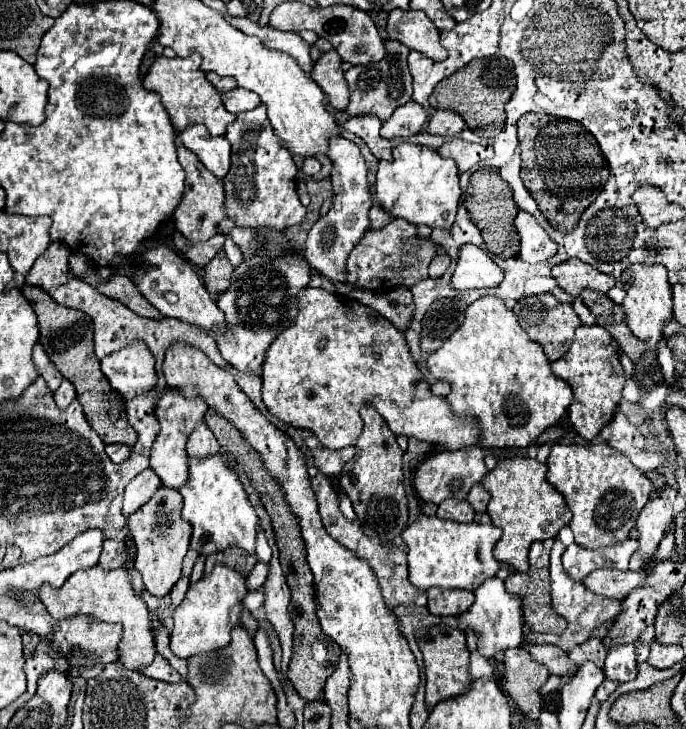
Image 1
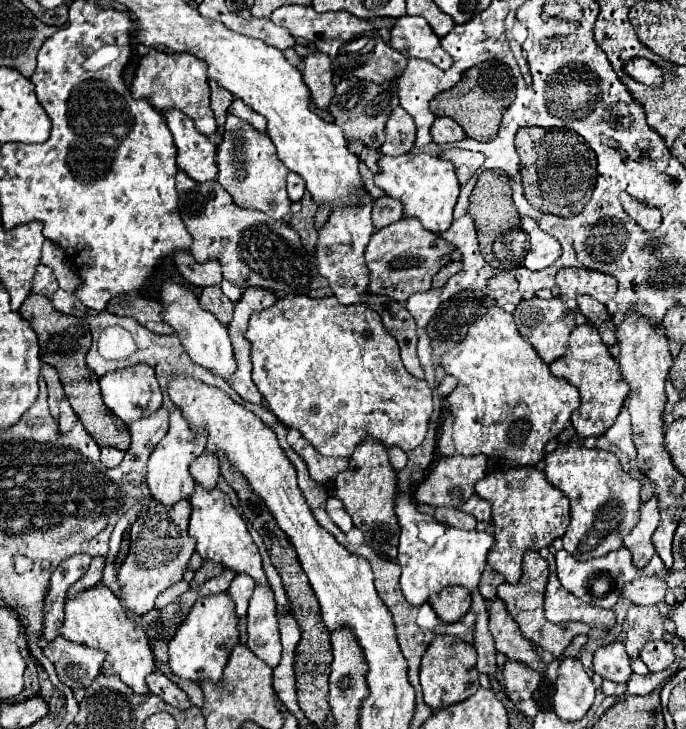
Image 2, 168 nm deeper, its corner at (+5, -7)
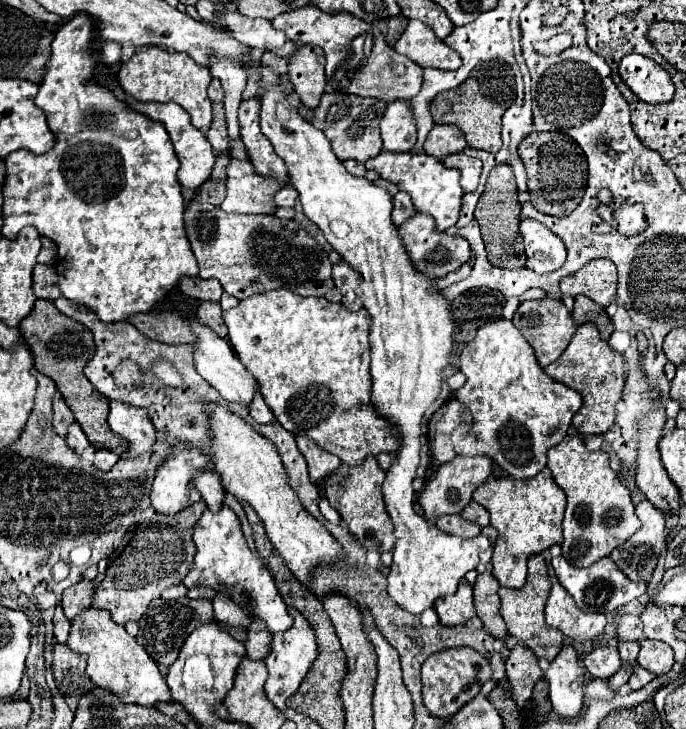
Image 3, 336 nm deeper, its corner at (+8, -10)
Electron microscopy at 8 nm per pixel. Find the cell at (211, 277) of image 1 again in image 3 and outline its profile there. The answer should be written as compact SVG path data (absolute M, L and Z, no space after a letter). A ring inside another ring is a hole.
M201 302L197 310L197 320L203 326L209 326L217 336L227 338L227 326L223 322L223 310L217 302Z

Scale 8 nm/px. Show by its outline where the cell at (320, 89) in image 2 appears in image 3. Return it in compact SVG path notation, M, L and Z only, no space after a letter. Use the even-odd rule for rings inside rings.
M301 46L289 58L289 80L299 100L307 108L315 108L325 90L325 56L317 46Z

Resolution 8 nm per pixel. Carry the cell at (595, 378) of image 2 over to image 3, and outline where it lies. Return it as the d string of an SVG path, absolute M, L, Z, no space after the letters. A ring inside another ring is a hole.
M585 322L577 328L567 350L553 364L549 364L545 368L545 372L553 380L557 380L581 394L583 406L573 416L573 426L581 434L585 434L585 436L605 434L613 426L615 404L621 400L623 386L625 386L625 358L623 358L623 354L615 352L605 340L601 340L599 330L595 328L593 322Z

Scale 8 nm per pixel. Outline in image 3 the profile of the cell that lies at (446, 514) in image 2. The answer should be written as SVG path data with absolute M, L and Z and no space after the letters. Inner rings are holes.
M451 514L451 516L441 516L437 518L437 528L447 532L447 534L453 534L453 536L461 536L461 538L475 538L481 528L465 518L461 518L459 514Z

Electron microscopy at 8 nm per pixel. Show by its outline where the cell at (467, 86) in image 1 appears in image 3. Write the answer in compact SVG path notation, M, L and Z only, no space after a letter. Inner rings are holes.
M483 62L473 68L469 78L457 88L449 92L441 92L433 102L431 102L431 116L437 124L455 124L463 130L467 144L477 150L487 150L487 152L499 152L501 150L501 116L503 112L513 104L513 86L515 86L515 96L517 96L517 86L519 86L519 66L509 66L503 62Z

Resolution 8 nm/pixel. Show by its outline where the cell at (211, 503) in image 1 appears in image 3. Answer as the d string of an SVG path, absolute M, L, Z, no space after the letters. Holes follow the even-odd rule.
M223 506L217 514L213 514L211 510L205 510L201 520L195 526L193 540L197 546L197 554L195 554L191 572L183 580L187 588L217 588L219 590L219 588L239 586L239 592L223 592L223 594L229 594L229 598L243 612L247 612L247 616L263 620L271 634L285 632L293 626L293 618L289 616L287 606L275 588L271 572L249 550L241 532L241 524L229 506Z

